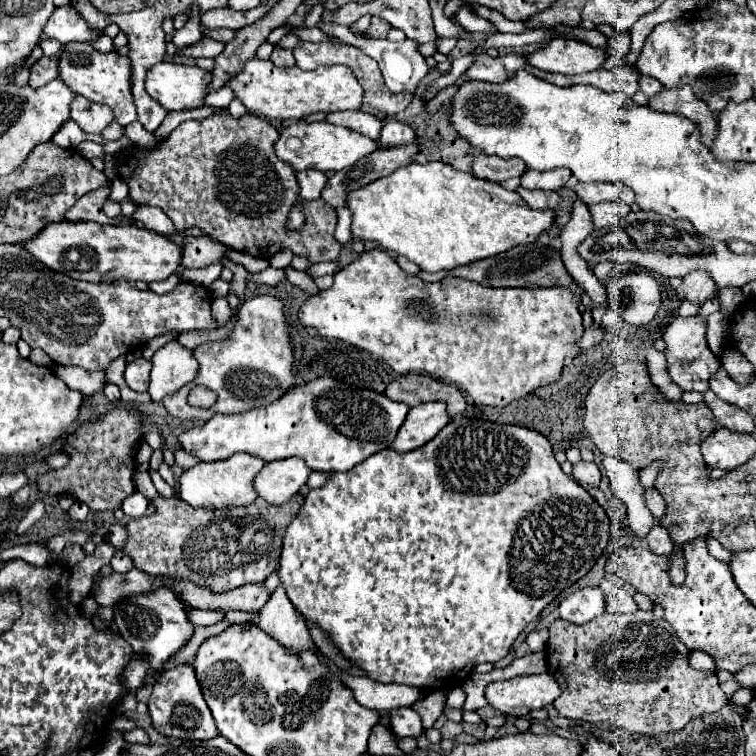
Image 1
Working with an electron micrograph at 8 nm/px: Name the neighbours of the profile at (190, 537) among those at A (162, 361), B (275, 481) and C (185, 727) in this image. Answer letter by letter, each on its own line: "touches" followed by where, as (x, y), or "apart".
A: apart
B: touches (276, 504)
C: apart

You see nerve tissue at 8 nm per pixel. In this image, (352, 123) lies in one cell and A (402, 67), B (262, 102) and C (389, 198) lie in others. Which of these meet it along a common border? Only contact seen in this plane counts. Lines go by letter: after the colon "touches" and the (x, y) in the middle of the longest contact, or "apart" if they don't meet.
A: apart
B: touches (344, 110)
C: apart

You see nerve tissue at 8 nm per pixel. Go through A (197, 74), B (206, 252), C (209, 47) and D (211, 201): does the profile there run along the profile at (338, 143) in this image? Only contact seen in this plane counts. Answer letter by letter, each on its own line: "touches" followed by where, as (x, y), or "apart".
A: apart
B: apart
C: apart
D: touches (282, 159)

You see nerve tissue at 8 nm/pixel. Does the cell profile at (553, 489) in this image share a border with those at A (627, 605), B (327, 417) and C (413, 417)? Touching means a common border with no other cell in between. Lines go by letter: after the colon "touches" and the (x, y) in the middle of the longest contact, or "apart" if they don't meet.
A: apart
B: touches (361, 461)
C: touches (425, 443)

